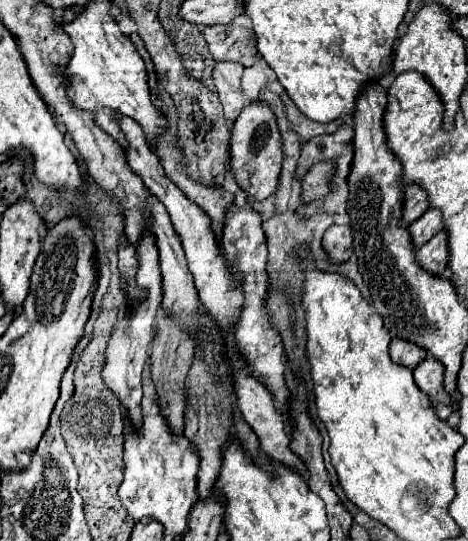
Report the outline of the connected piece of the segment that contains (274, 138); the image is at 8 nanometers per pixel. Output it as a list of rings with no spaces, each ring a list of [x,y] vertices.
[[[257,101],[241,111],[231,131],[229,159],[231,159],[231,173],[235,177],[235,183],[245,195],[249,195],[251,203],[265,201],[275,193],[279,183],[283,153],[281,153],[281,137],[275,123],[275,115],[267,105]]]

